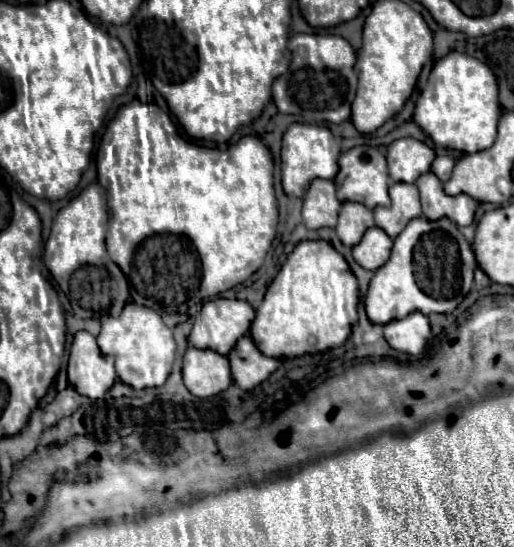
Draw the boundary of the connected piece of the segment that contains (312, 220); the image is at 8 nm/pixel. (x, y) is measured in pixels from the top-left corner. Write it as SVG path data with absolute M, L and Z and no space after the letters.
M315 178L303 202L303 222L307 228L317 230L323 226L333 228L337 224L341 202L335 196L333 180Z

